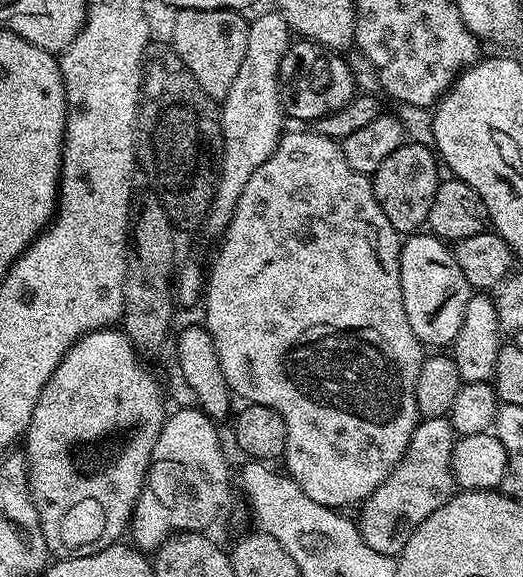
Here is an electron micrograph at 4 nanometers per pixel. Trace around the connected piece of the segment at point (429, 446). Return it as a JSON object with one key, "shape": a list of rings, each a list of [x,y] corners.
{"shape":[[[422,418],[418,422],[409,448],[401,458],[401,464],[360,508],[361,535],[373,549],[384,555],[400,556],[403,545],[411,537],[413,530],[427,521],[427,517],[431,517],[435,509],[447,505],[447,501],[455,493],[454,448],[455,432],[448,418]]]}

